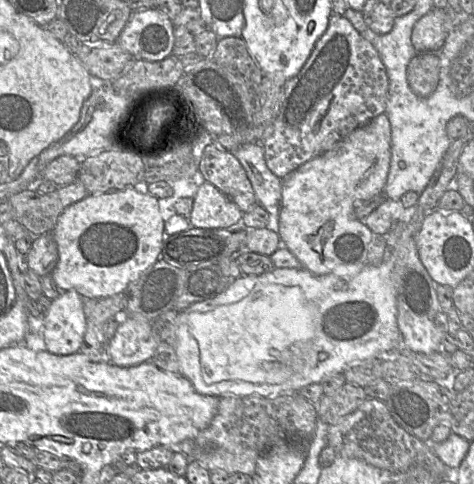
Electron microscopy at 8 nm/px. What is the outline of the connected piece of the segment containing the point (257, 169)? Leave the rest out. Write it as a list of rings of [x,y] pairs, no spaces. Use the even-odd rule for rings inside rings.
[[[259,142],[244,144],[231,152],[244,168],[257,202],[267,210],[270,216],[278,215],[279,217],[282,179],[269,170],[262,144]]]

